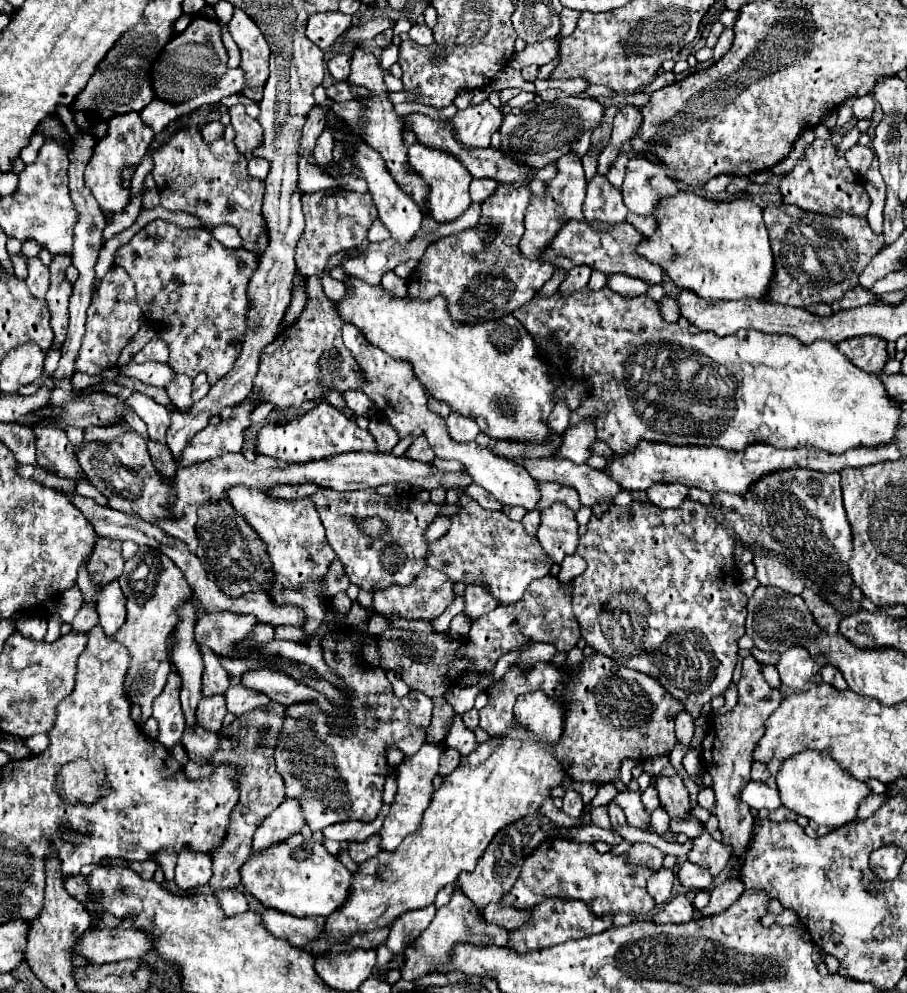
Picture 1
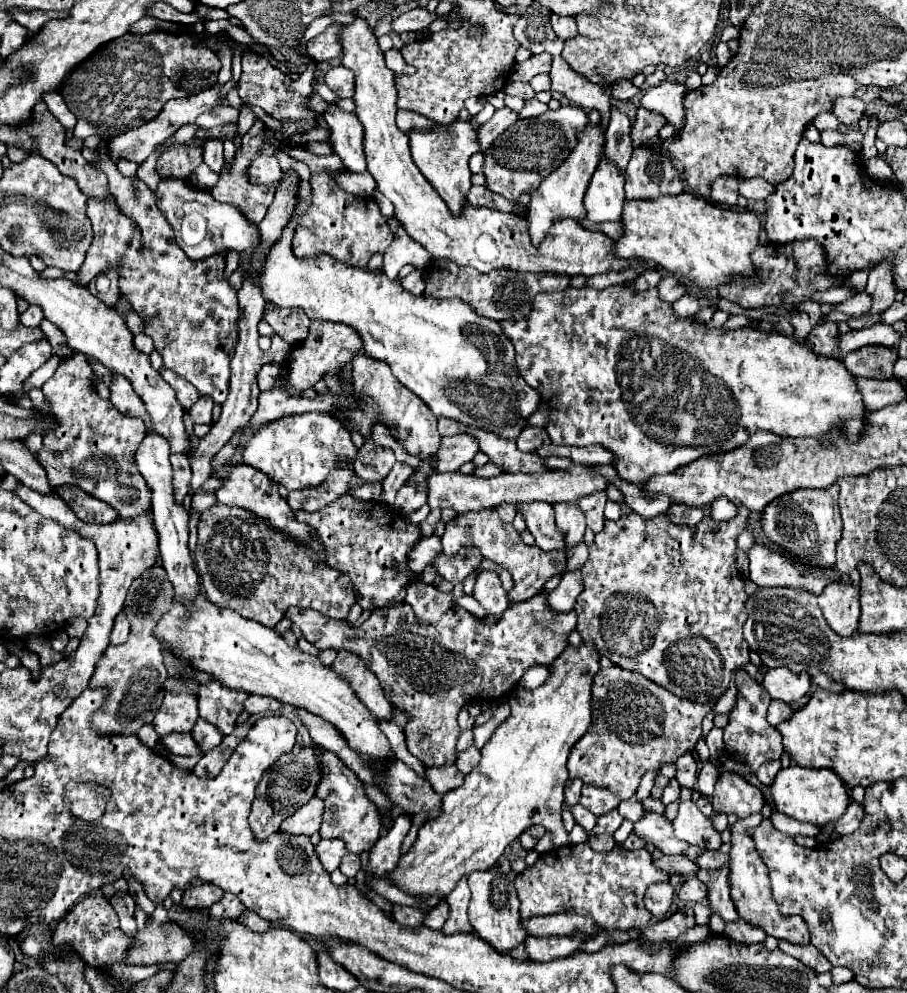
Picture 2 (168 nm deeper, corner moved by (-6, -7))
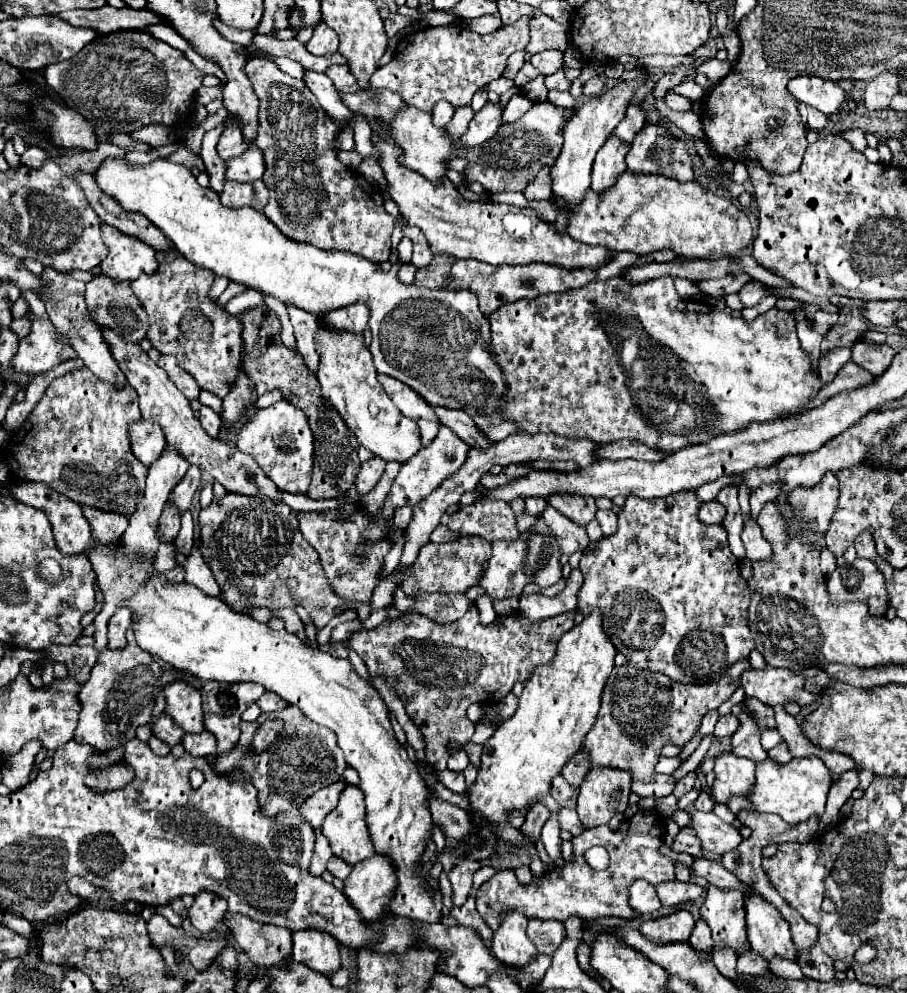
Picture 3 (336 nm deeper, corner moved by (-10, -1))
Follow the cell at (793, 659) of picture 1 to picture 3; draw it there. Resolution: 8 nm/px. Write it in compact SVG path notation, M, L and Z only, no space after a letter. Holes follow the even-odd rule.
M766 667L762 671L758 669L746 669L742 673L742 687L748 697L756 697L762 703L782 705L782 703L798 703L800 707L812 703L816 695L808 693L804 689L804 675L798 675L790 669L780 667Z

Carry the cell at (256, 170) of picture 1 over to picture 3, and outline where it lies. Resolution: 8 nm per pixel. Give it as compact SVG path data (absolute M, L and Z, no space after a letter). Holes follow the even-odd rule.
M254 147L248 149L244 155L238 155L230 161L226 161L226 179L234 179L234 181L256 181L262 179L264 171L266 171L266 163L264 163L264 153Z

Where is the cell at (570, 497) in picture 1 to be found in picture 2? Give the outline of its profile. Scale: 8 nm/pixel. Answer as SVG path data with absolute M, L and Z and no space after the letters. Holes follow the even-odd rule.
M594 493L590 497L582 497L578 501L578 507L586 515L586 523L594 533L600 533L606 519L604 519L604 505L606 505L606 493Z

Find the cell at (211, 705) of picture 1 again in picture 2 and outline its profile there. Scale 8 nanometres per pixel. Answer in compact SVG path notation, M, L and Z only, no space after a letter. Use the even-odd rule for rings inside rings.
M204 719L196 721L196 725L192 729L192 737L194 737L194 741L198 741L198 747L202 751L210 751L210 749L218 747L222 741L222 735L218 733L218 729L214 729L214 725L206 723Z

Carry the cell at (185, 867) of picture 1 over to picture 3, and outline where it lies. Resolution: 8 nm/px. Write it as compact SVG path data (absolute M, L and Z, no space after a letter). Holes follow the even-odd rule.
M200 891L198 895L194 895L194 905L188 909L188 917L198 931L210 933L222 921L226 909L226 899L212 891Z

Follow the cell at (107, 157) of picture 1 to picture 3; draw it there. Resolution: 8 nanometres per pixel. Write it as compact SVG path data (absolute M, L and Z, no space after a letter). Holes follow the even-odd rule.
M108 223L100 225L104 245L108 247L106 259L100 263L104 275L116 281L134 281L140 273L154 273L158 269L158 261L154 257L154 249L140 241L134 235L126 235Z

